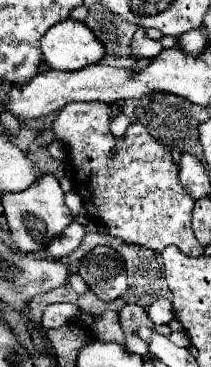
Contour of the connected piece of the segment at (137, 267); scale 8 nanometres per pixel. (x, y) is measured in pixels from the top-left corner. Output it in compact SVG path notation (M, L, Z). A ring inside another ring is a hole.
M94 232L94 234L90 234L90 236L86 236L84 242L82 242L82 246L80 246L74 254L66 256L62 262L68 264L68 260L72 262L74 258L84 256L88 250L92 250L92 248L98 246L98 244L106 244L106 246L114 248L114 250L124 258L124 262L126 262L126 270L128 270L128 292L124 294L124 302L128 302L128 304L138 304L138 306L142 306L144 310L148 310L148 306L150 306L154 300L158 300L158 298L170 298L170 290L168 290L168 286L166 286L166 280L162 278L162 270L160 270L160 264L158 264L158 254L152 252L152 250L146 250L146 248L142 248L142 246L130 246L130 244L124 244L124 242L114 242L114 236L110 236L110 234L98 234L98 232Z

